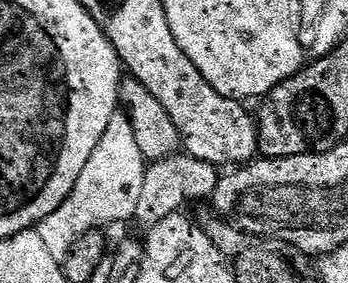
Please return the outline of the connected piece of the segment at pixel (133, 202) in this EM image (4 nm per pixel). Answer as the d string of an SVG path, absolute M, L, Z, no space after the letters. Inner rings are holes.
M118 111L113 115L110 127L106 127L106 135L102 135L98 147L94 147L94 155L90 155L90 163L86 163L82 175L78 175L78 183L72 194L65 199L62 207L58 207L58 211L54 211L54 215L46 215L46 219L38 226L38 232L42 235L50 255L54 255L57 259L64 259L74 247L75 241L87 232L107 227L106 225L112 225L115 221L131 222L136 216L138 199L142 196L145 168L146 162L142 151L138 151L138 139L134 135L128 114Z

